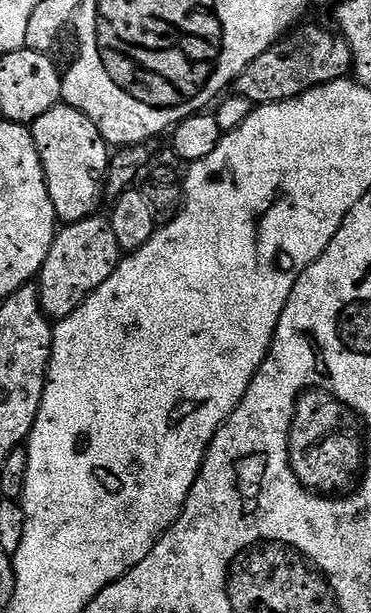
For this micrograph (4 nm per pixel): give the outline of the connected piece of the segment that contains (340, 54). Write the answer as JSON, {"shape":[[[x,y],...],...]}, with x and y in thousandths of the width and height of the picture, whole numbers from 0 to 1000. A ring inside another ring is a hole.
{"shape":[[[809,41],[795,51],[760,60],[706,91],[693,91],[639,126],[628,150],[663,157],[695,173],[768,166],[852,140],[938,129],[951,113],[951,80],[938,65],[900,47],[822,41]]]}

